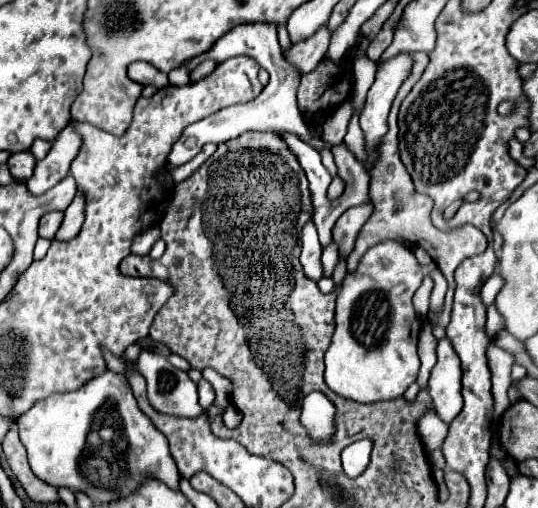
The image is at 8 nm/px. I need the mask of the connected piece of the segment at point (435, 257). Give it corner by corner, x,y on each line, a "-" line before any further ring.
412,53
412,59
414,59
414,65
410,69
410,75
406,77
406,81
402,83
402,87
398,89
398,95
392,103
392,109
390,109
390,117
388,117
388,133
380,145
380,161
376,163
376,167
372,169
370,177
370,199
374,203
374,213
372,217
368,219
368,223
364,225
362,233
359,233
356,240
354,251
348,255
346,263
348,263
348,271
356,269
360,257
366,253
366,249
370,249
372,245
380,243
380,241
386,241
386,239
406,239
418,247
422,247
430,257
432,261
436,263
436,267
444,273
446,281
448,281
448,293
446,293
446,299
444,299
444,305
442,305
442,311
438,313
428,313
428,319
434,323
434,325
442,325
446,327
450,323
450,309
452,309
452,295
454,295
454,271
456,267
466,259
466,257
472,257
472,255
480,255
484,253
486,249
486,237
472,225
464,225
464,229
456,229
456,231
440,231
432,225
430,221
430,211
432,211
432,199
428,195
422,195
414,189
414,183
412,183
412,177
410,173
406,171
404,163
400,161
400,153
398,153
398,123
396,123
396,117
398,117
398,109
400,109
400,103
402,99
410,93
410,89
414,87
414,83
420,79
420,75
424,73
426,65
428,65
428,53

